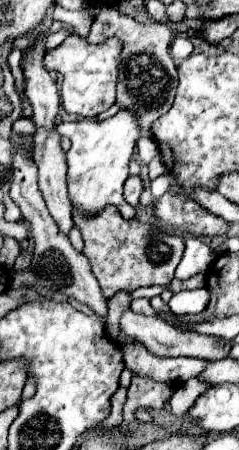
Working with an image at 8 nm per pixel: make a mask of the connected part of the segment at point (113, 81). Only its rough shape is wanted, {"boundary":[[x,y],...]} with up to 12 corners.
{"boundary":[[71,34],[45,54],[63,74],[67,112],[97,116],[115,104],[121,42]]}

